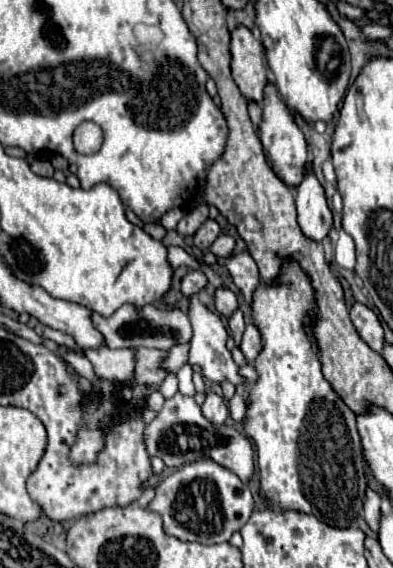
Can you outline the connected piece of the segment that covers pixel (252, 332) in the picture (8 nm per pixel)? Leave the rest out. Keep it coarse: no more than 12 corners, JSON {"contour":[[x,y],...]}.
{"contour":[[246,324],[240,350],[254,362],[262,350],[262,336],[254,324]]}

